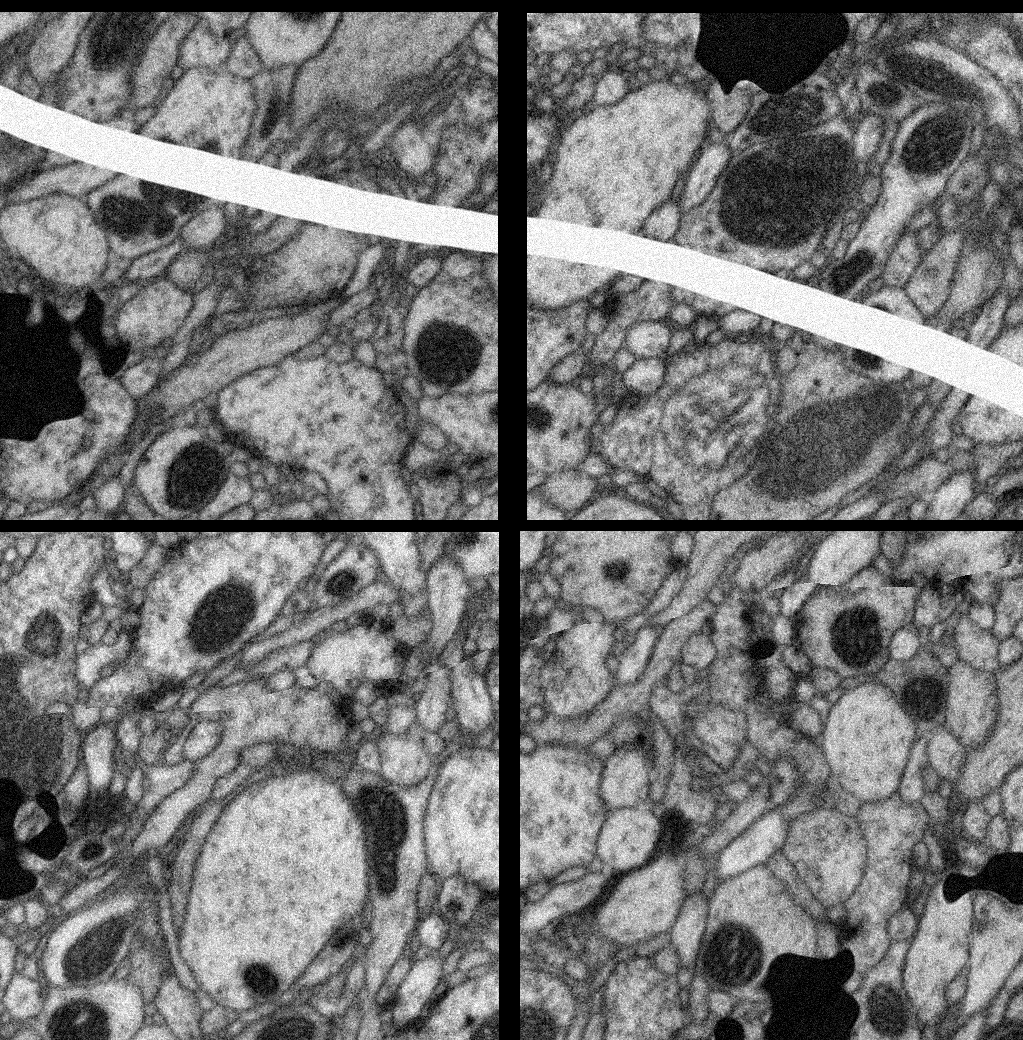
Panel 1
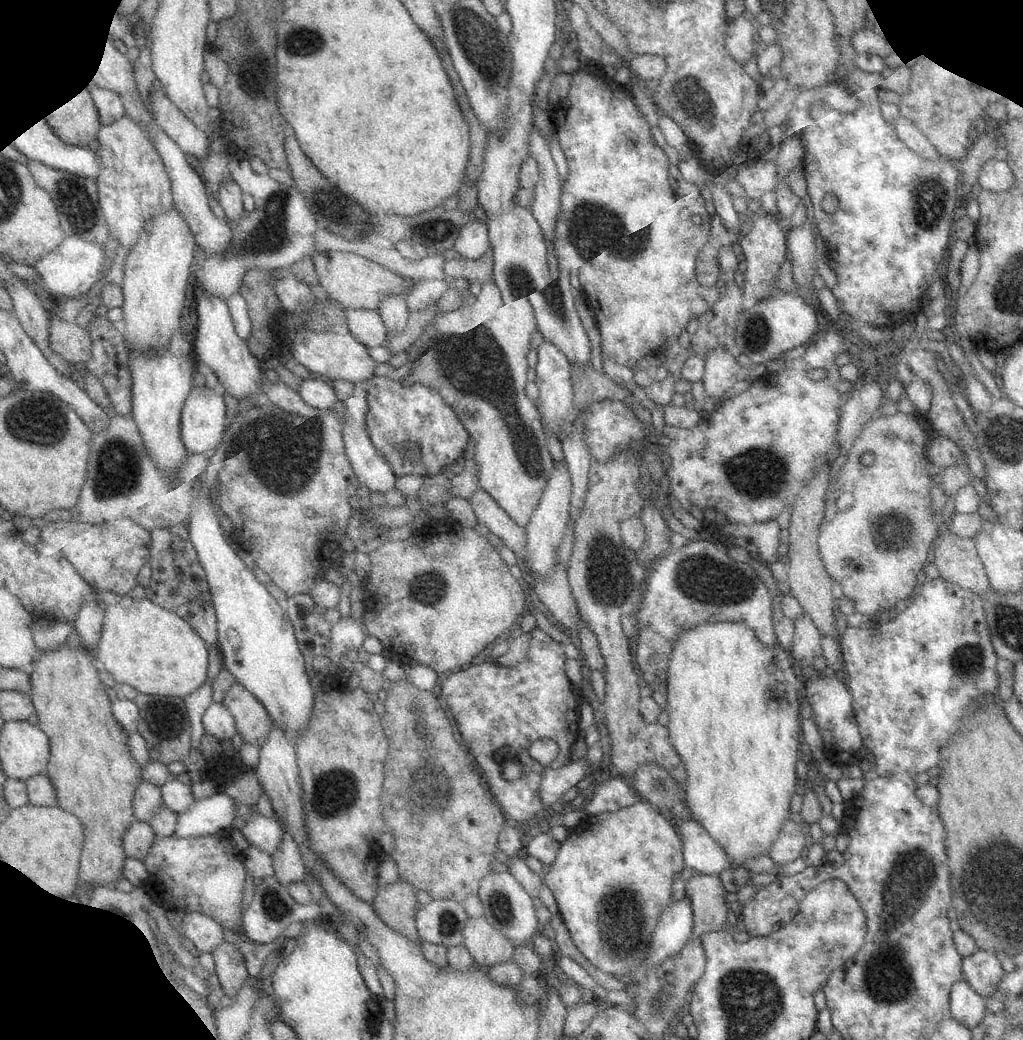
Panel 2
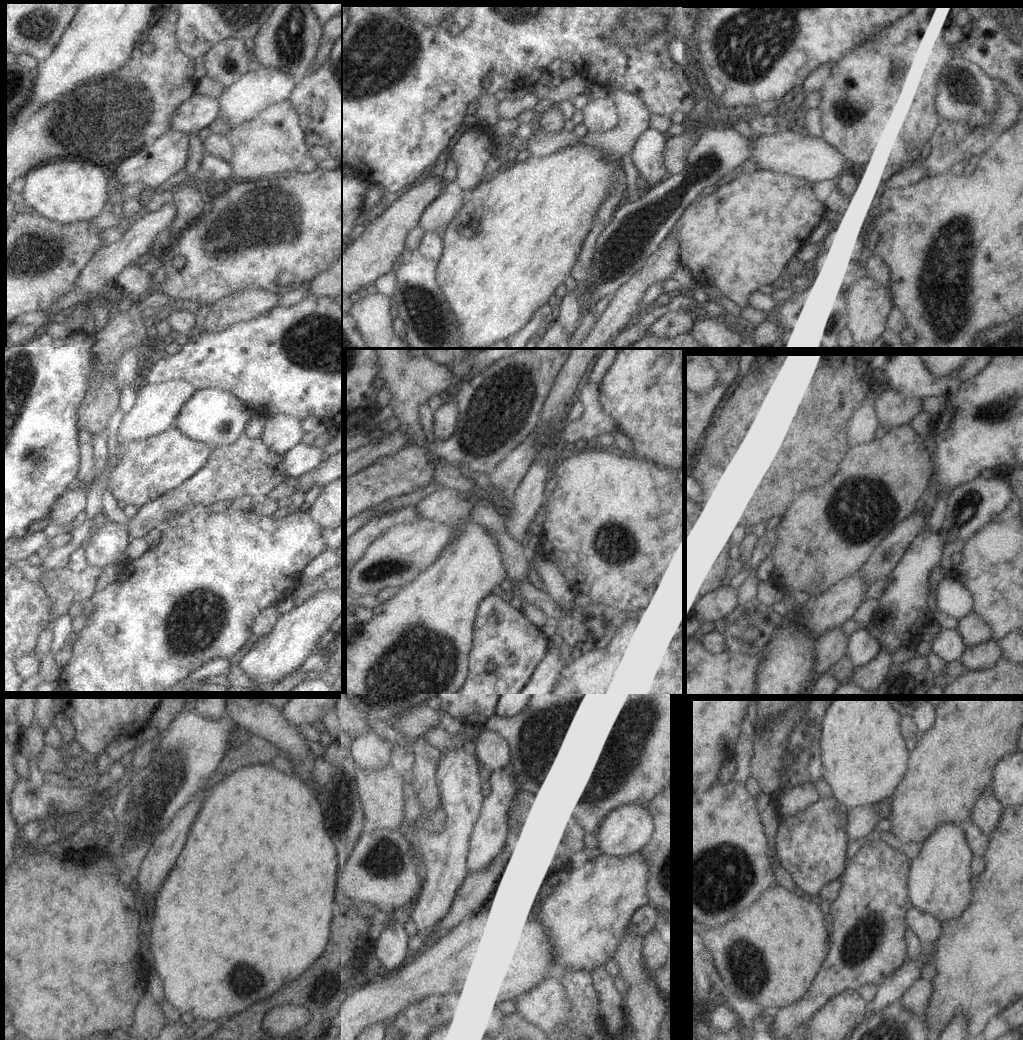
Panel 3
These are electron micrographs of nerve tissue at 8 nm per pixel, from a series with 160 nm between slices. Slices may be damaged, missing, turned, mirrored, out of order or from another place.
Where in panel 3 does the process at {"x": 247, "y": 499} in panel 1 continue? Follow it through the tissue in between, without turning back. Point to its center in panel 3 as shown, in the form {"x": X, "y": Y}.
{"x": 284, "y": 433}

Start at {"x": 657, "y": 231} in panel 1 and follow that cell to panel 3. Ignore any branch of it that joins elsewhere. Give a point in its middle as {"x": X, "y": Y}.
{"x": 648, "y": 153}

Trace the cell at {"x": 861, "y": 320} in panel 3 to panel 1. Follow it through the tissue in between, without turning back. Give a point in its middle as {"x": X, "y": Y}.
{"x": 906, "y": 258}

